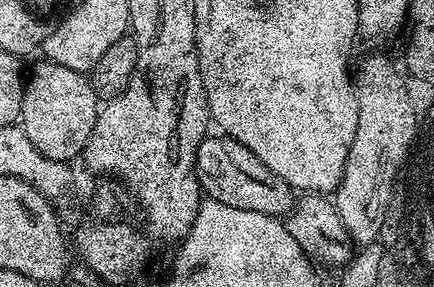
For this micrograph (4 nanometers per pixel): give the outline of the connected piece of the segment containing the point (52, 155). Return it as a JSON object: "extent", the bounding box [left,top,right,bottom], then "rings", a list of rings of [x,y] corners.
{"extent":[20,60,100,163],"rings":[[[41,60],[29,67],[22,92],[20,125],[32,144],[49,160],[73,163],[73,158],[85,151],[88,136],[98,119],[100,99],[89,77],[81,70],[64,68],[49,60]]]}

